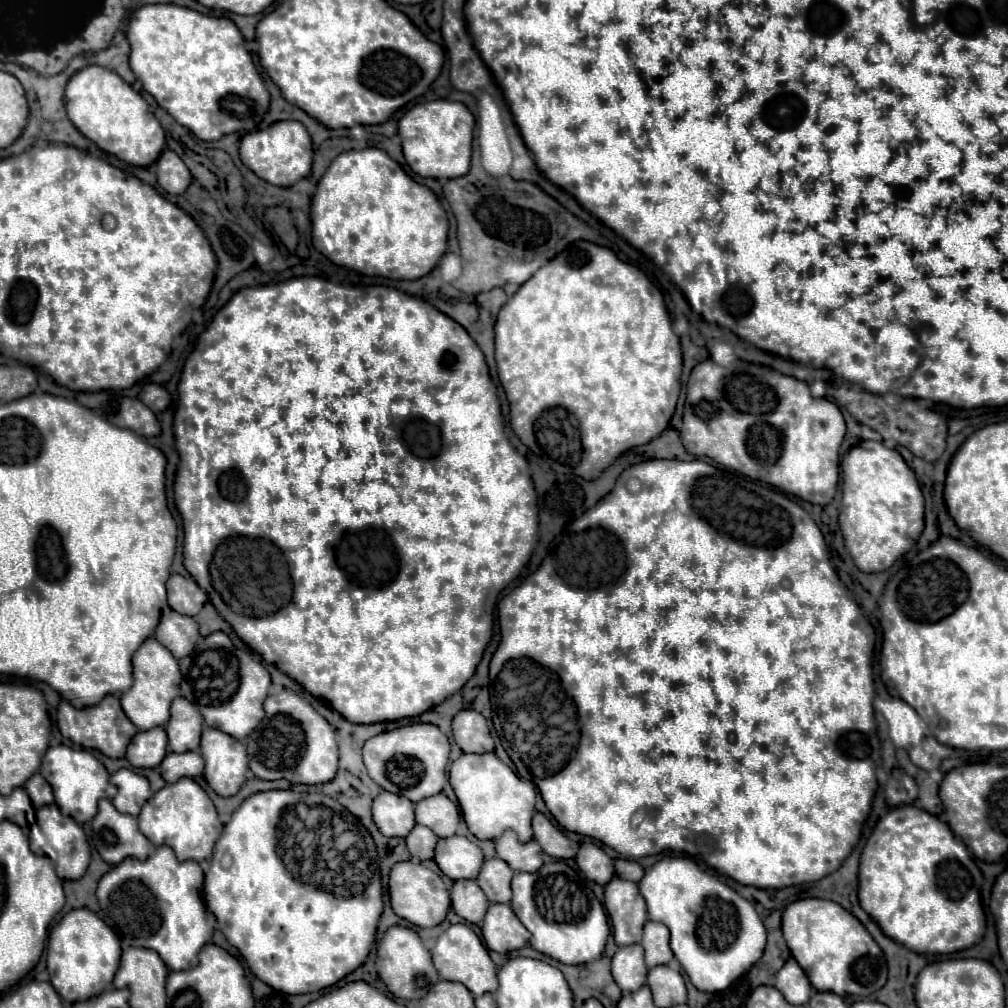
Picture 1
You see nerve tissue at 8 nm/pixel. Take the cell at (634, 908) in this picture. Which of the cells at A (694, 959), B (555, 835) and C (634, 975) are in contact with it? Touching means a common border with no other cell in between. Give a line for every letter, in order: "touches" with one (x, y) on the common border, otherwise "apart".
A: touches (644, 901)
B: apart
C: touches (629, 944)

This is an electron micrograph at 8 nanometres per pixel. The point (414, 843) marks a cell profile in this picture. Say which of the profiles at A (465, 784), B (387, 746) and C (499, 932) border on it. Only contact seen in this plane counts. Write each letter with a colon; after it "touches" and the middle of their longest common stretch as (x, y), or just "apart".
A: apart
B: apart
C: apart

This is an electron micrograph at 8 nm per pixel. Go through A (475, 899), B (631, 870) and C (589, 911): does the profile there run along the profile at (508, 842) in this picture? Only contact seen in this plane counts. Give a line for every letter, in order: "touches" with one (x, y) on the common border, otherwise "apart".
A: apart
B: apart
C: touches (531, 872)

